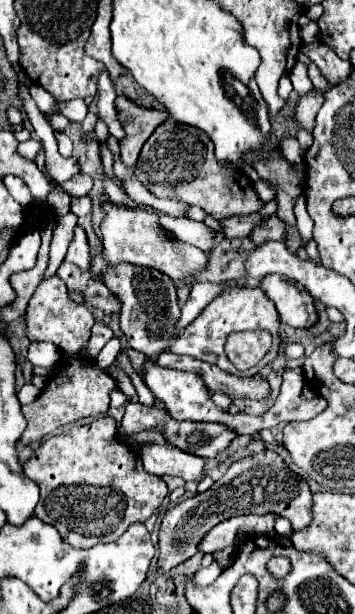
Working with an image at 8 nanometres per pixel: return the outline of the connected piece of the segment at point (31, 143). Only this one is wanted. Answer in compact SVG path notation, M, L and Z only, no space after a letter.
M31 138L31 140L27 140L27 142L21 142L19 144L19 154L23 156L23 158L27 158L27 160L35 160L35 156L37 156L37 152L41 150L43 146L39 144L39 140L35 140L35 138Z

